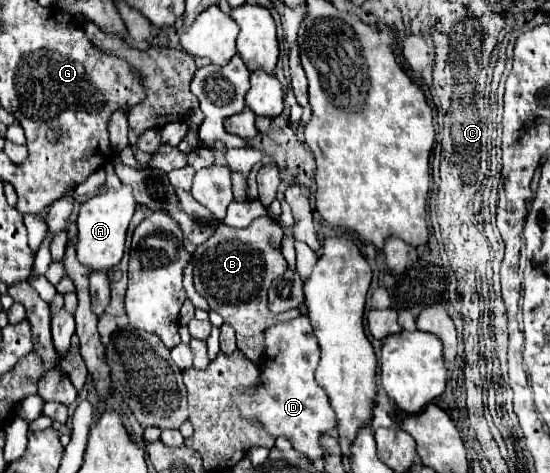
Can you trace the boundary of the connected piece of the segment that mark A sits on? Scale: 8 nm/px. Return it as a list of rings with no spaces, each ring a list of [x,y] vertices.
[[[124,185],[120,191],[98,193],[92,199],[84,201],[78,213],[78,239],[76,239],[76,257],[90,271],[108,271],[116,267],[124,255],[124,241],[128,223],[134,215],[134,199],[132,189]]]

